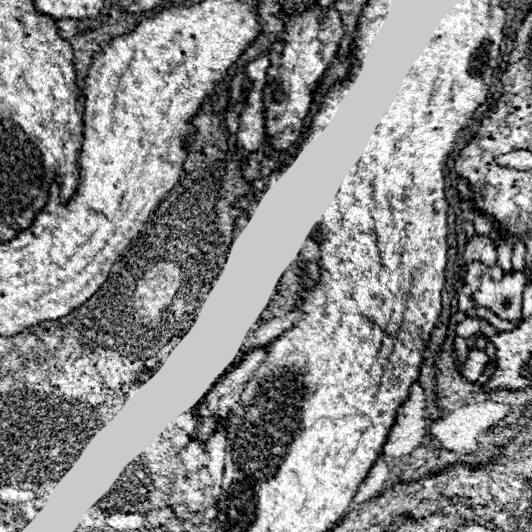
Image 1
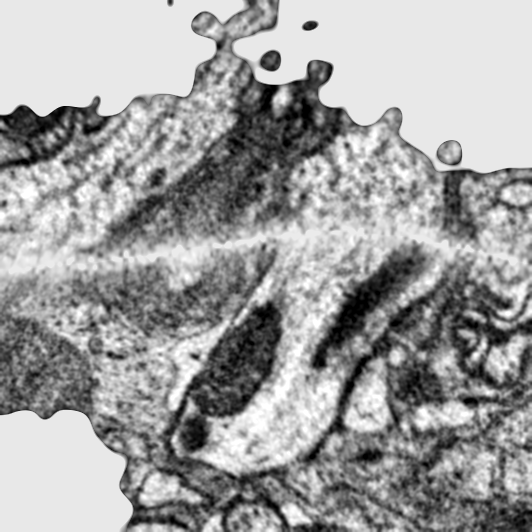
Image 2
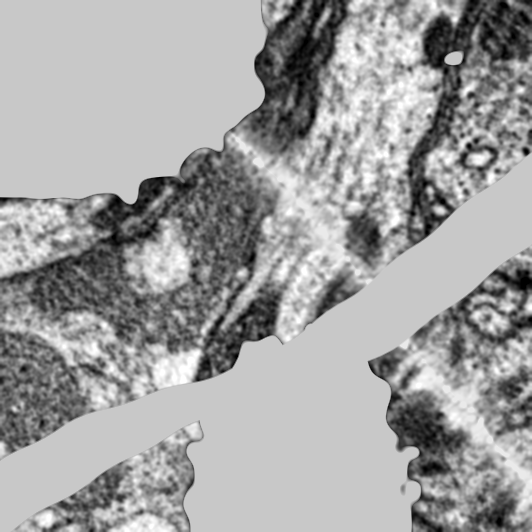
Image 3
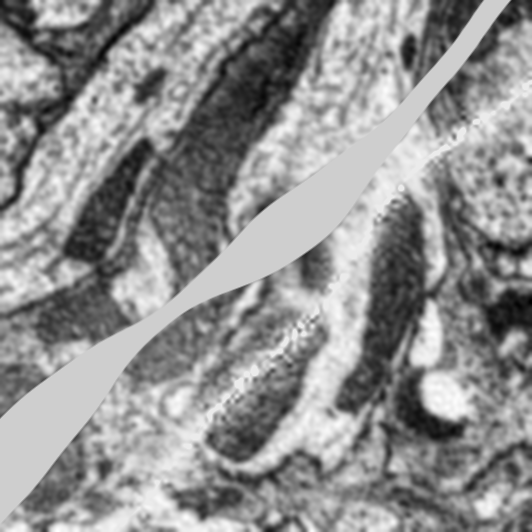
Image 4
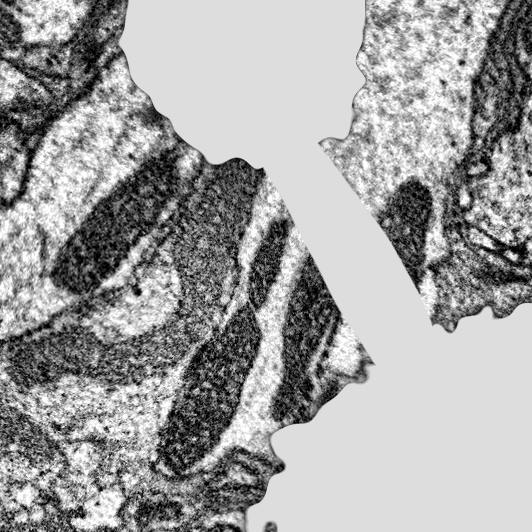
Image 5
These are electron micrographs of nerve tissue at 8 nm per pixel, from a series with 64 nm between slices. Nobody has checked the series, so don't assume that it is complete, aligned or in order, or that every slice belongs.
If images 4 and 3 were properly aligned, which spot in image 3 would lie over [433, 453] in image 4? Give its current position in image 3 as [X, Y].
[430, 471]

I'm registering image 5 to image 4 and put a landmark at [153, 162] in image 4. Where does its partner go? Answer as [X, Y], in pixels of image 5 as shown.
[168, 203]

